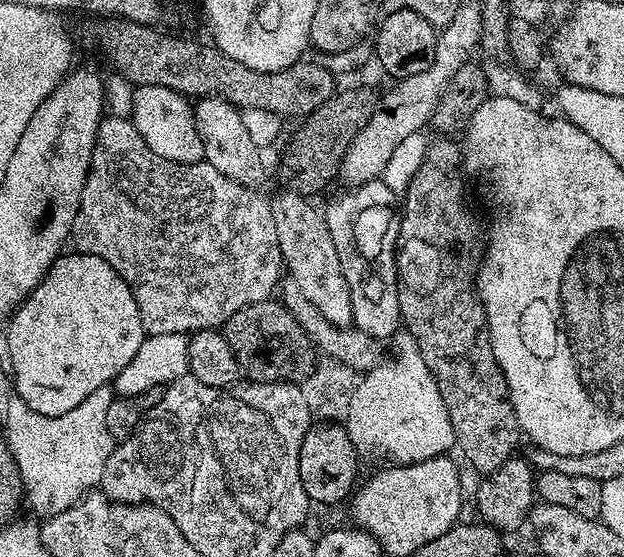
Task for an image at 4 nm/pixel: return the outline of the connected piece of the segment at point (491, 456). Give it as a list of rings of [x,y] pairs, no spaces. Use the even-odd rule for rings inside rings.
[[[435,138],[427,145],[421,170],[409,182],[401,200],[399,242],[395,261],[399,267],[399,305],[401,324],[413,334],[425,366],[437,378],[437,390],[445,398],[449,422],[453,422],[454,443],[459,444],[463,456],[479,471],[486,474],[497,470],[506,460],[516,455],[521,441],[517,414],[513,410],[505,374],[493,354],[493,342],[487,325],[487,315],[479,301],[477,277],[479,263],[483,261],[485,236],[467,205],[467,192],[463,189],[463,149],[451,138]]]

